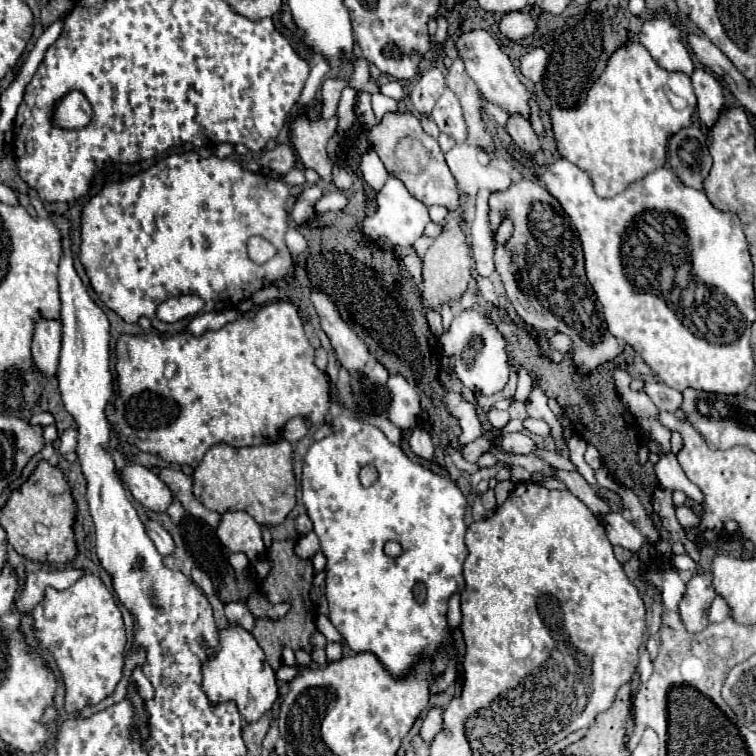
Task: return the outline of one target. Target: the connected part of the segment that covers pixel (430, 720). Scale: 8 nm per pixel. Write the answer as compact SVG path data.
M434 706L424 716L424 722L422 722L422 728L420 728L420 736L422 736L422 740L426 744L430 744L440 730L442 730L442 708Z

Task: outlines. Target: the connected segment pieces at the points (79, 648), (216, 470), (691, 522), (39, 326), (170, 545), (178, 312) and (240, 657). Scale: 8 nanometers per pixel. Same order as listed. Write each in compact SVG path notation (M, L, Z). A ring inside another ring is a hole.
M84 574L66 590L46 588L44 600L34 608L34 630L38 640L54 654L64 678L66 712L98 704L114 692L122 680L126 632L118 604L98 576Z
M278 440L254 448L232 448L226 442L214 444L194 470L194 496L214 512L244 510L258 524L276 526L296 504L296 482L292 472L292 444Z
M682 506L682 508L678 510L678 518L680 518L680 522L682 522L682 526L684 526L684 528L698 526L698 518L692 514L692 510L690 510L688 506Z
M48 318L36 320L32 338L32 358L40 368L40 372L44 372L46 376L54 376L58 370L60 336L62 336L60 320L48 320Z
M150 520L150 522L146 524L146 532L148 532L148 536L152 538L154 546L158 548L158 552L160 552L162 556L170 556L170 554L174 552L174 540L172 540L172 536L170 536L158 522Z
M178 296L164 302L164 322L178 322L186 316L196 316L204 308L200 296Z
M228 624L226 628L218 630L218 640L218 648L210 648L204 644L206 662L202 666L202 688L210 704L216 706L222 702L234 702L246 722L256 722L272 708L278 698L276 674L270 668L266 654L256 638L242 626Z

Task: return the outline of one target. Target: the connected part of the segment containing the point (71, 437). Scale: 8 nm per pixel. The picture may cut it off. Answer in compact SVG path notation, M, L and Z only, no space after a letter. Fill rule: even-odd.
M68 428L64 430L62 438L60 438L60 454L68 460L68 462L76 462L78 460L78 452L76 452L76 446L78 446L78 430L76 428Z

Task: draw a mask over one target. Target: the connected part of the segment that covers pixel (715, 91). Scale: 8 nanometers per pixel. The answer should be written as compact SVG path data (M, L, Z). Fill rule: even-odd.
M696 68L692 72L692 84L698 96L698 116L706 126L712 126L718 118L718 112L724 108L722 86L712 72L706 72L704 68Z

